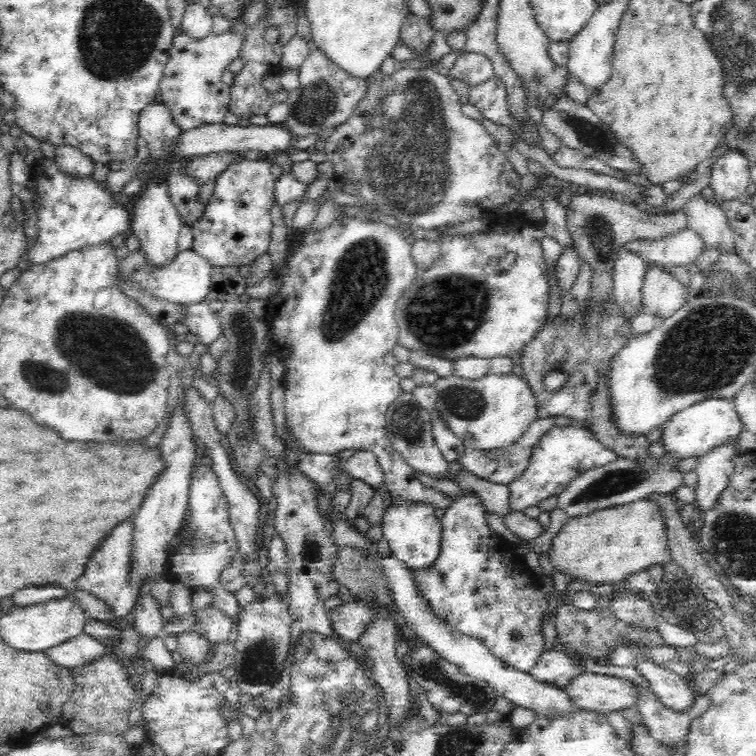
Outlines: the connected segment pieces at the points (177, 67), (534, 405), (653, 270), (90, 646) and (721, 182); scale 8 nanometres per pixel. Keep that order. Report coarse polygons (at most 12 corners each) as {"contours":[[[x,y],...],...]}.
{"contours":[[[175,30],[158,99],[182,129],[222,123],[232,30],[192,42]],[[516,374],[438,378],[465,448],[516,442],[539,417]],[[654,263],[645,266],[640,302],[658,321],[688,290]],[[84,634],[46,653],[73,671],[107,656],[104,643]],[[738,150],[711,167],[710,186],[724,201],[744,196],[748,159]]]}

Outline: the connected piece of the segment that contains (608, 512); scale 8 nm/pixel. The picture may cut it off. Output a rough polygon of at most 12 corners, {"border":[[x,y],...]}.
{"border":[[650,497],[571,518],[549,556],[592,583],[675,564]]}

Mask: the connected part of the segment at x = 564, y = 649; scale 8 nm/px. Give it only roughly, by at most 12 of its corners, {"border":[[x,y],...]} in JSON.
{"border":[[556,637],[530,674],[561,689],[586,674],[580,649]]}

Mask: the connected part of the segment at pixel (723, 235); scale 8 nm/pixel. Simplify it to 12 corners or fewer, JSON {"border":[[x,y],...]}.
{"border":[[702,192],[684,200],[685,226],[734,252],[727,216]]}

